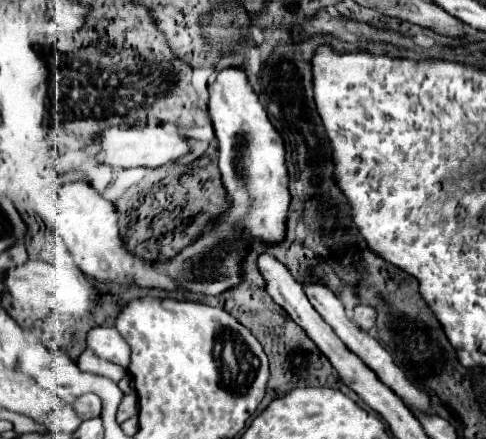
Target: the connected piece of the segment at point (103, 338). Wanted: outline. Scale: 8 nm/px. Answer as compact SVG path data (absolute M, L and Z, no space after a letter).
M110 327L90 329L86 337L86 347L92 349L98 357L108 359L116 365L128 367L130 363L130 347L116 329L110 329Z

